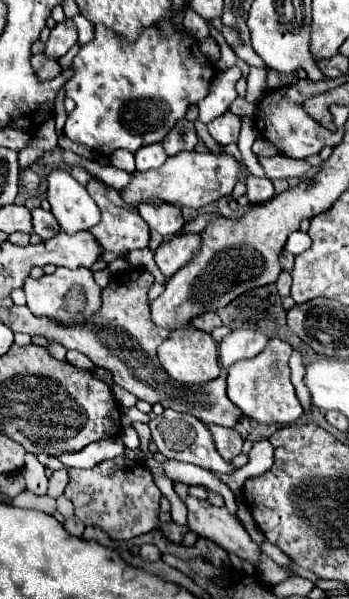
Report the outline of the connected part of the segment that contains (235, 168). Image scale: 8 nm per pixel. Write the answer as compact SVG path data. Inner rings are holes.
M181 152L177 156L169 156L167 162L159 168L153 168L149 172L133 172L133 178L125 190L121 190L121 198L127 204L143 204L153 198L159 198L161 202L177 204L177 206L189 206L189 208L201 208L205 204L217 202L219 198L231 194L235 182L239 176L249 176L247 172L241 172L241 164L229 156L215 156L211 152L199 154L199 152Z

